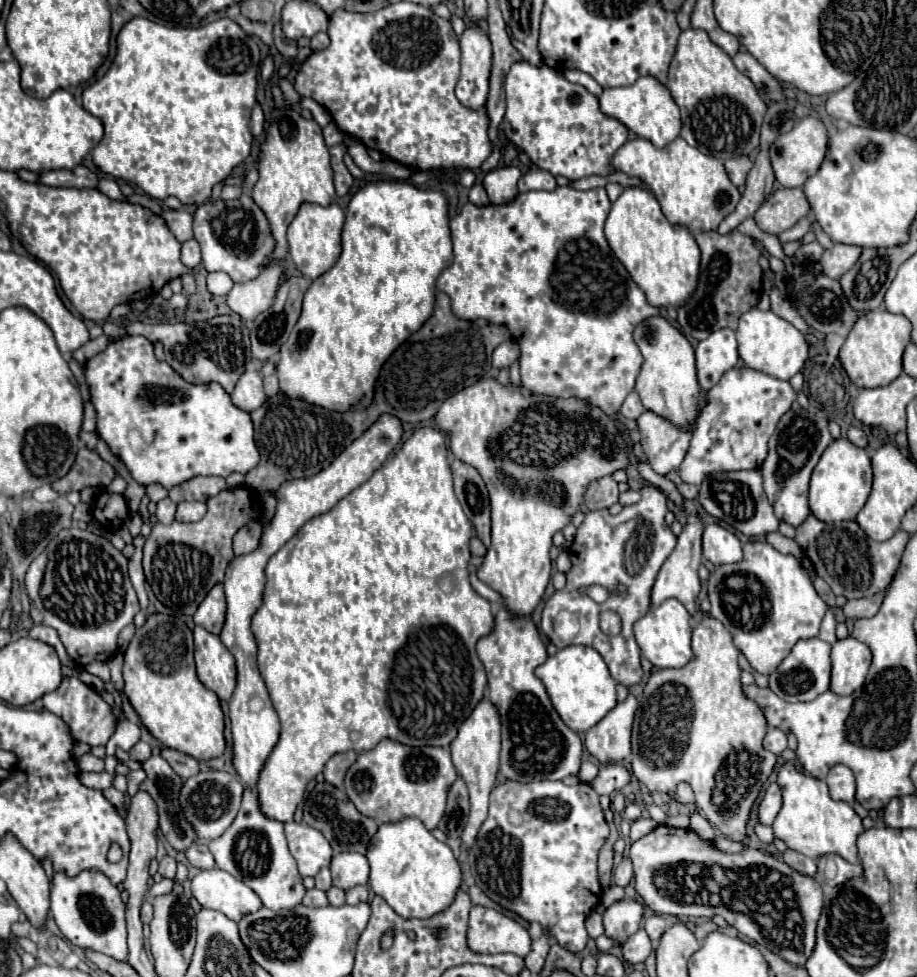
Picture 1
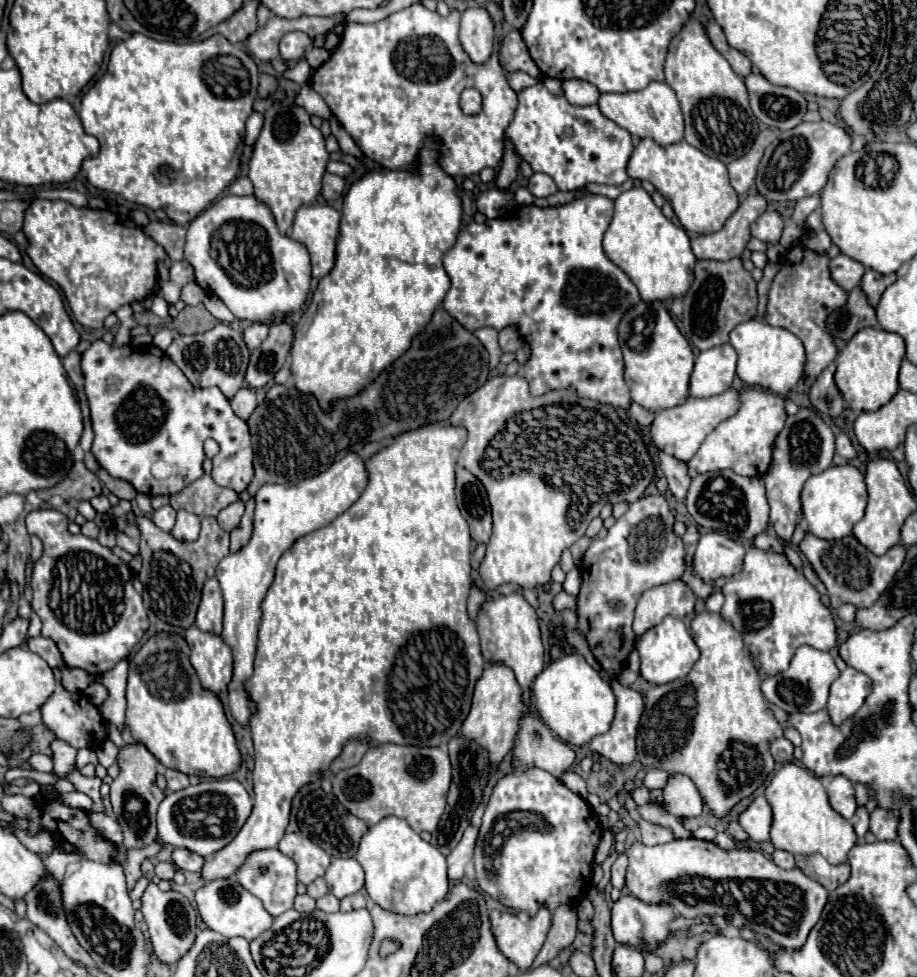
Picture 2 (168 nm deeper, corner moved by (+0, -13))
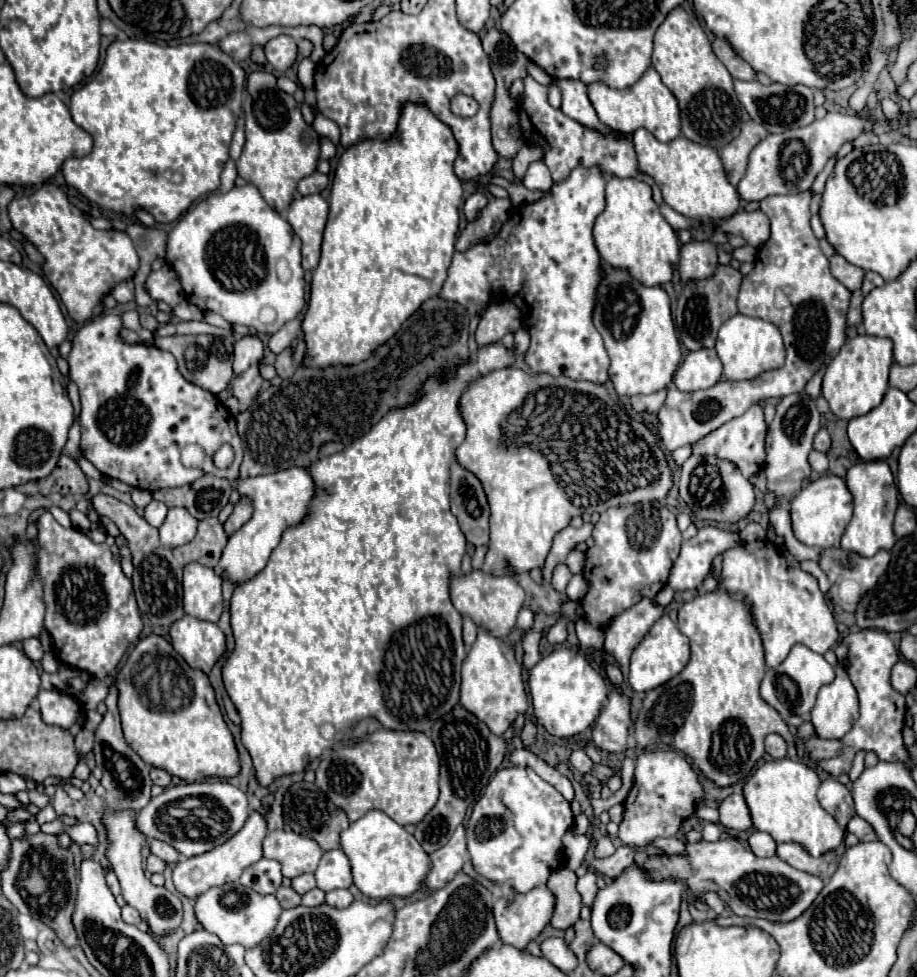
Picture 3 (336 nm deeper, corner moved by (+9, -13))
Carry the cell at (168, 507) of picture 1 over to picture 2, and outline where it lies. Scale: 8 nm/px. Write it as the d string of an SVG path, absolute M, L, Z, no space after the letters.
M162 506L158 510L152 512L152 522L164 530L164 532L170 532L174 528L174 522L176 522L176 510L172 506Z

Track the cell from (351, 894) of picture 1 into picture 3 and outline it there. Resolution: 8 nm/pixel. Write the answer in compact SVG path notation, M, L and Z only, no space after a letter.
M331 890L325 894L325 902L335 908L347 908L353 902L353 896L349 890Z

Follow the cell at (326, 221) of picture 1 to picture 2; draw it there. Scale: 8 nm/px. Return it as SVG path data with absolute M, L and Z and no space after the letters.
M326 202L302 206L296 212L290 238L306 246L312 262L312 276L324 278L334 268L336 262L336 242L340 238L340 214Z

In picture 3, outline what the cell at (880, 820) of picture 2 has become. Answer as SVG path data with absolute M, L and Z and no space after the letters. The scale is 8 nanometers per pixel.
M853 816L853 818L849 820L849 824L847 824L847 832L855 834L855 836L859 838L859 842L873 842L873 840L877 840L873 828L871 828L865 820L861 820L859 816Z

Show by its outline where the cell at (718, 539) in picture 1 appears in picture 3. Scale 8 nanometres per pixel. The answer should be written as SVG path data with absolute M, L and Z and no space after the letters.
M715 526L699 528L697 536L681 544L675 566L671 568L669 582L675 592L697 590L703 578L711 572L711 562L717 554L739 544L739 534L719 530Z

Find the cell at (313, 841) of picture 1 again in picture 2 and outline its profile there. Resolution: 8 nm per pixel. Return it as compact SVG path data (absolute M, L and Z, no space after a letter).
M286 834L280 840L280 852L296 862L298 882L306 886L312 884L316 878L324 876L330 866L330 856L310 838L304 838L300 834Z

